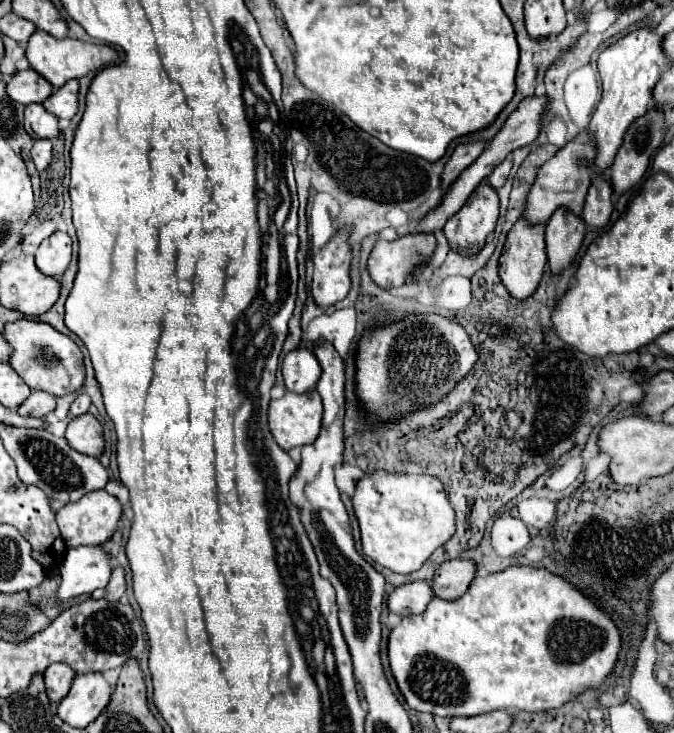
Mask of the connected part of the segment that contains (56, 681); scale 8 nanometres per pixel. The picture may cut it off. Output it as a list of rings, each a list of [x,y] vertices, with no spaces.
[[[53,663],[49,665],[49,669],[45,669],[43,677],[45,677],[45,687],[47,687],[47,697],[59,703],[59,699],[69,693],[75,671],[67,663]]]

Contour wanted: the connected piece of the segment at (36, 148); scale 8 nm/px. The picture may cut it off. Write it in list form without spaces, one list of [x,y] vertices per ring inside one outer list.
[[[43,139],[43,141],[35,141],[35,145],[31,149],[31,159],[33,159],[39,173],[45,171],[49,167],[49,163],[51,163],[51,147],[53,147],[51,141]]]

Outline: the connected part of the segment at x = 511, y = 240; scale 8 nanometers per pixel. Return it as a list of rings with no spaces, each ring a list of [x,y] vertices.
[[[527,219],[517,221],[505,241],[505,249],[499,257],[499,277],[505,283],[507,291],[513,297],[525,299],[525,295],[533,293],[537,289],[537,283],[541,281],[543,269],[547,263],[547,255],[545,255],[545,225],[543,223],[527,223]]]

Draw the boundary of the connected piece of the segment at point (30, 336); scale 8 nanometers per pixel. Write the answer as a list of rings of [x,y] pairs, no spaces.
[[[21,319],[7,323],[3,329],[5,341],[13,347],[9,357],[9,365],[13,371],[35,391],[47,391],[55,397],[75,393],[85,381],[85,367],[83,367],[83,353],[73,339],[59,333],[47,323]]]

